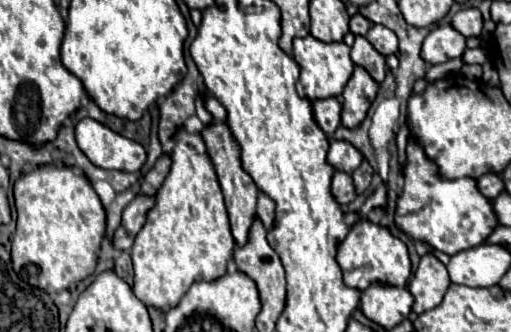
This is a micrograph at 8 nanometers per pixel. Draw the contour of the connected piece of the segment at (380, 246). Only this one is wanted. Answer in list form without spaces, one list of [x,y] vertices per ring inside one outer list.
[[[360,220],[358,224],[352,226],[344,242],[338,246],[336,260],[342,270],[344,284],[360,292],[376,282],[404,288],[410,278],[410,258],[406,246],[398,238],[394,238],[386,228],[380,228],[370,220]]]

